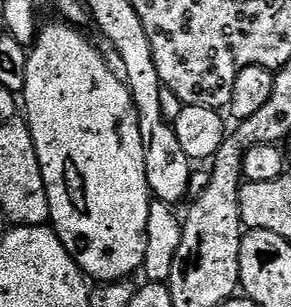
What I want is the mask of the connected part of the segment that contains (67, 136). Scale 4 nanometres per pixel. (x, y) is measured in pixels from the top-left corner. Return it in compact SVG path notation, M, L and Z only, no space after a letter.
M64 20L57 23L45 30L43 27L28 50L26 84L22 91L22 110L28 113L28 131L34 140L48 193L50 226L89 279L97 278L95 281L100 284L123 282L144 265L146 224L154 201L146 180L140 117L127 81L108 67L99 48L75 25Z

